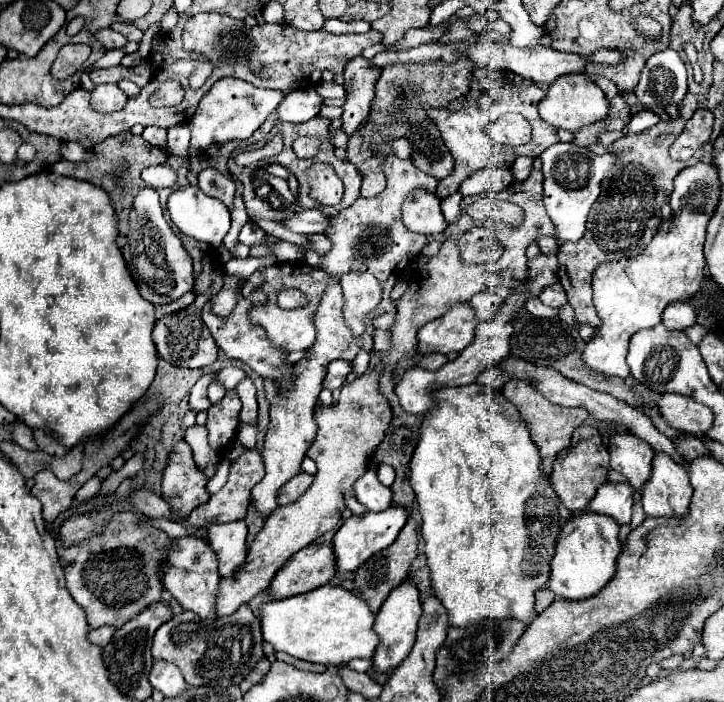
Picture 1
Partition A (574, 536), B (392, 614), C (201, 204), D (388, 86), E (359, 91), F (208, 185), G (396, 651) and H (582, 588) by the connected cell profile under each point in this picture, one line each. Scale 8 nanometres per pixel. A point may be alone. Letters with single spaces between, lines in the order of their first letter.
A H
B G
C
D
E
F

